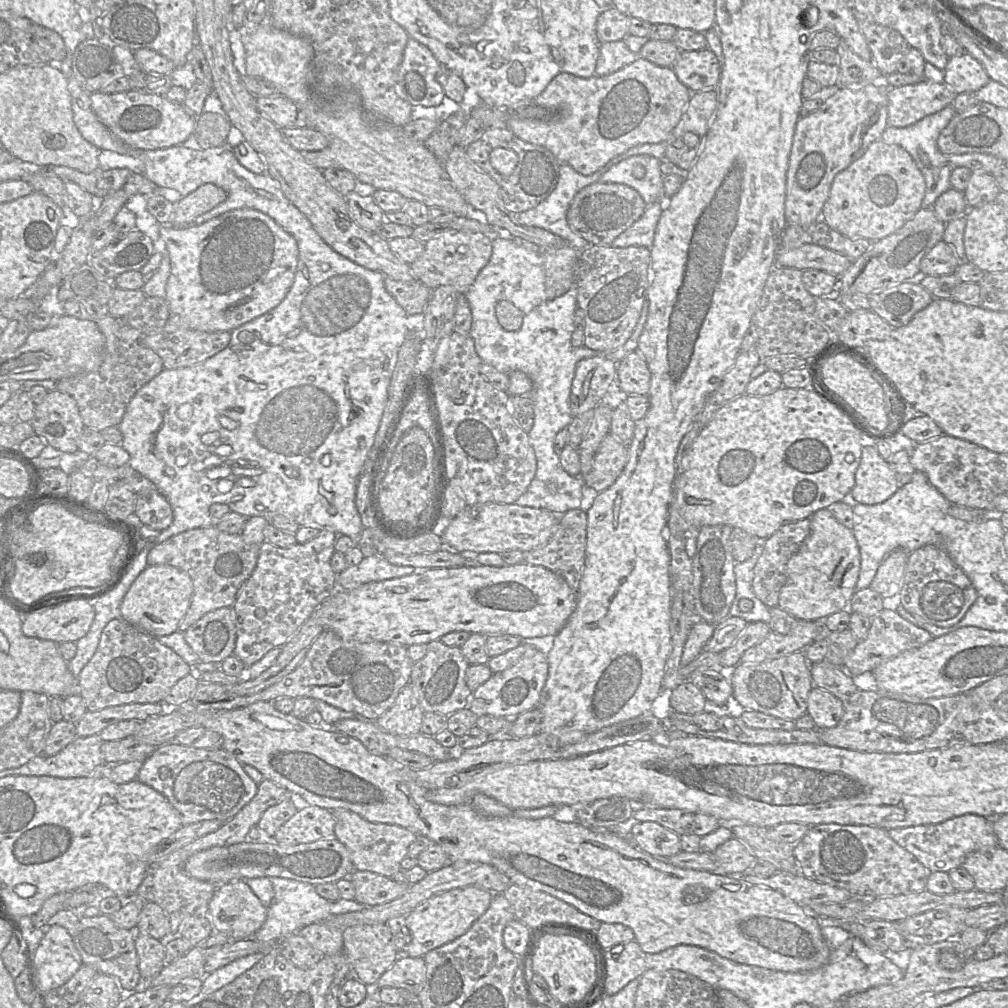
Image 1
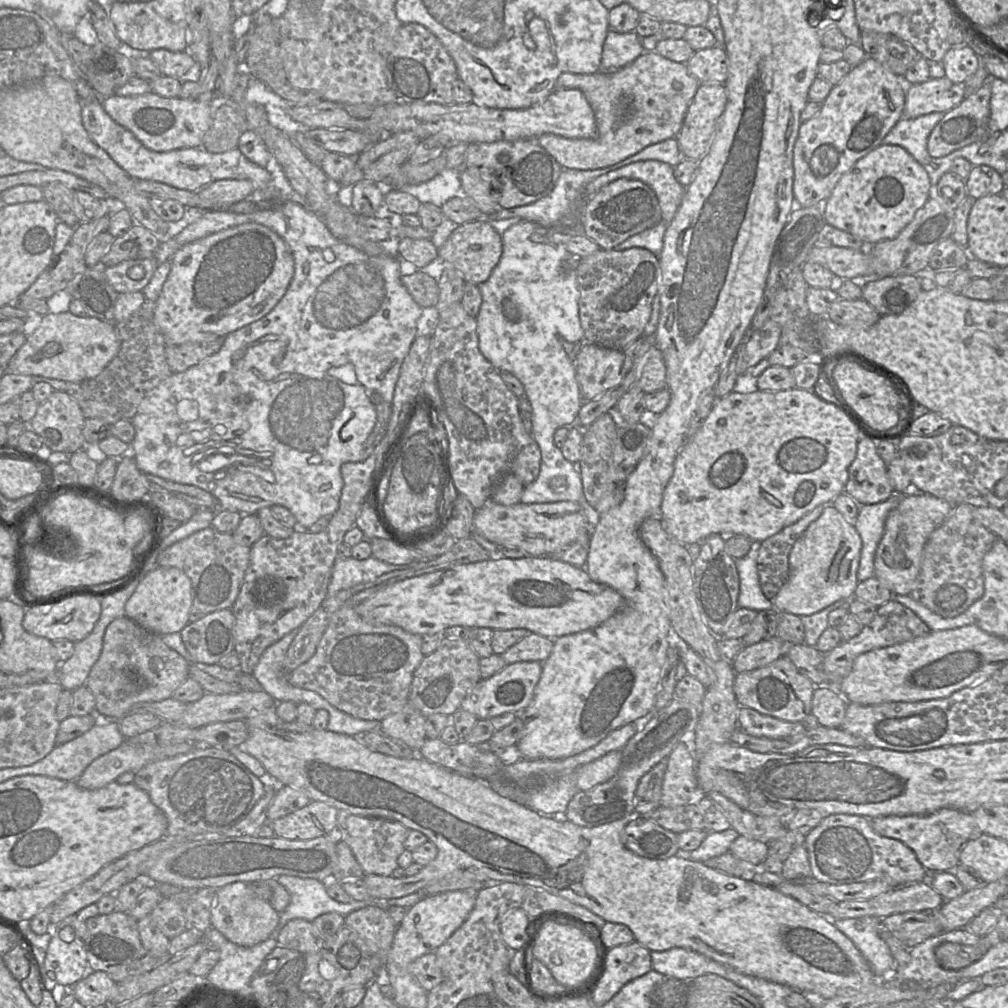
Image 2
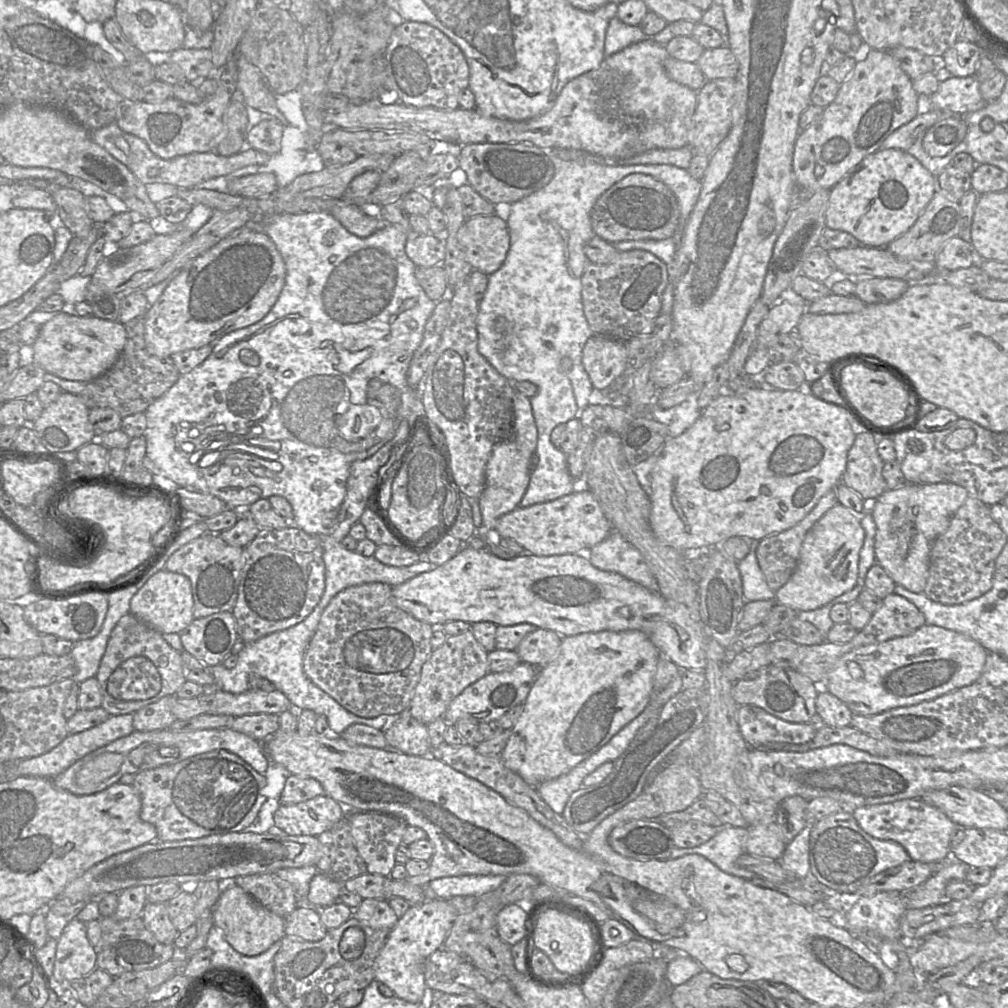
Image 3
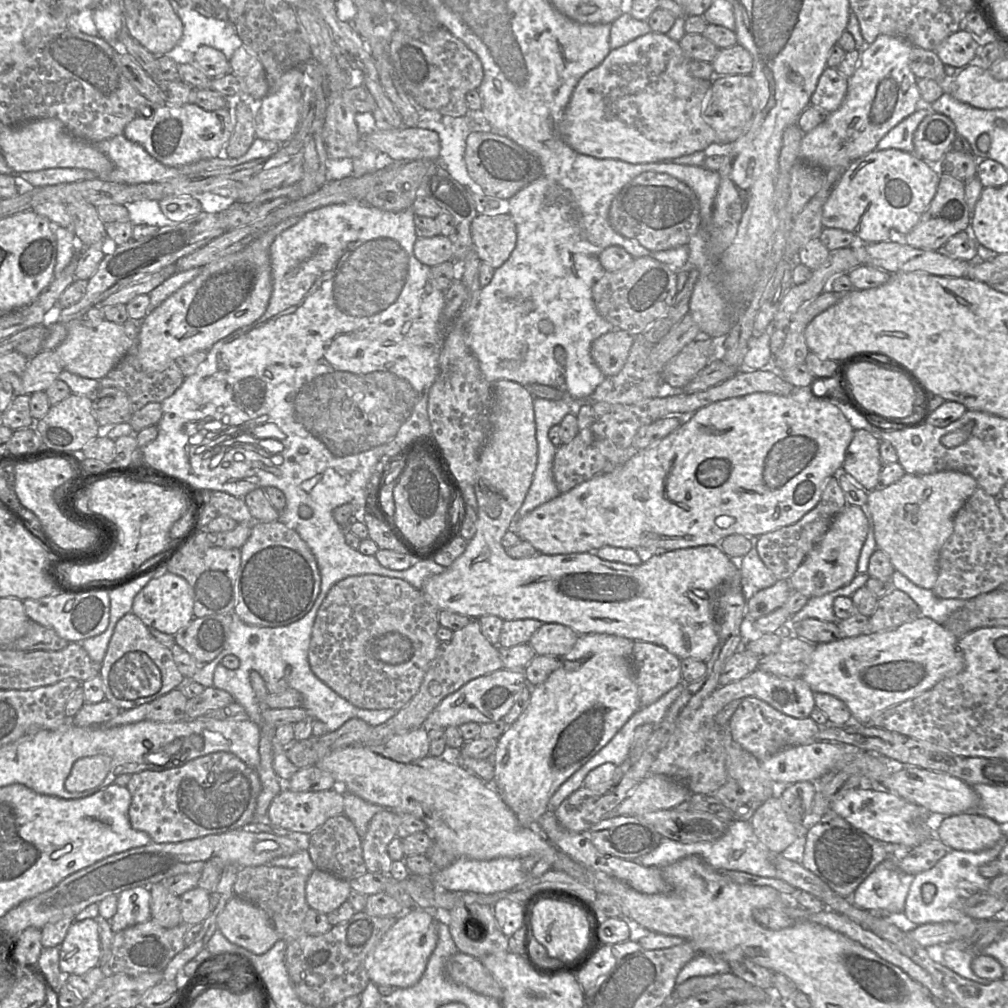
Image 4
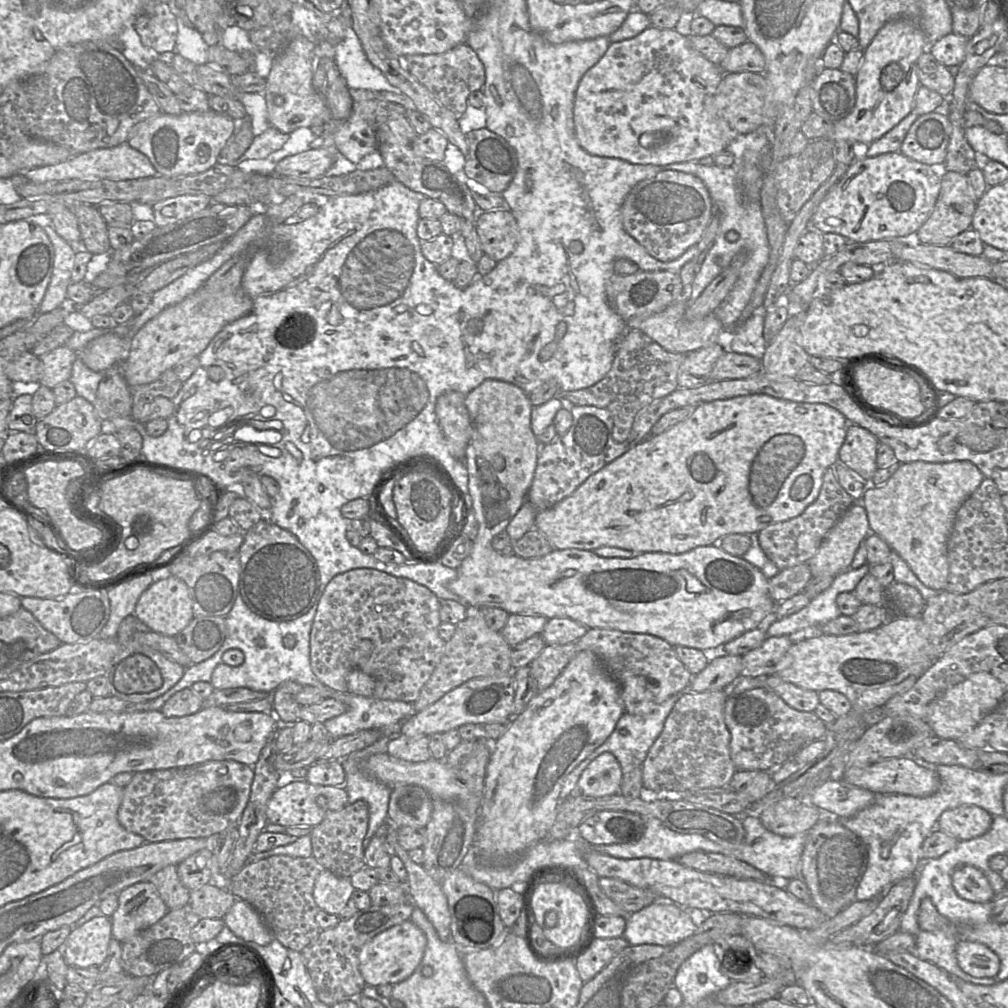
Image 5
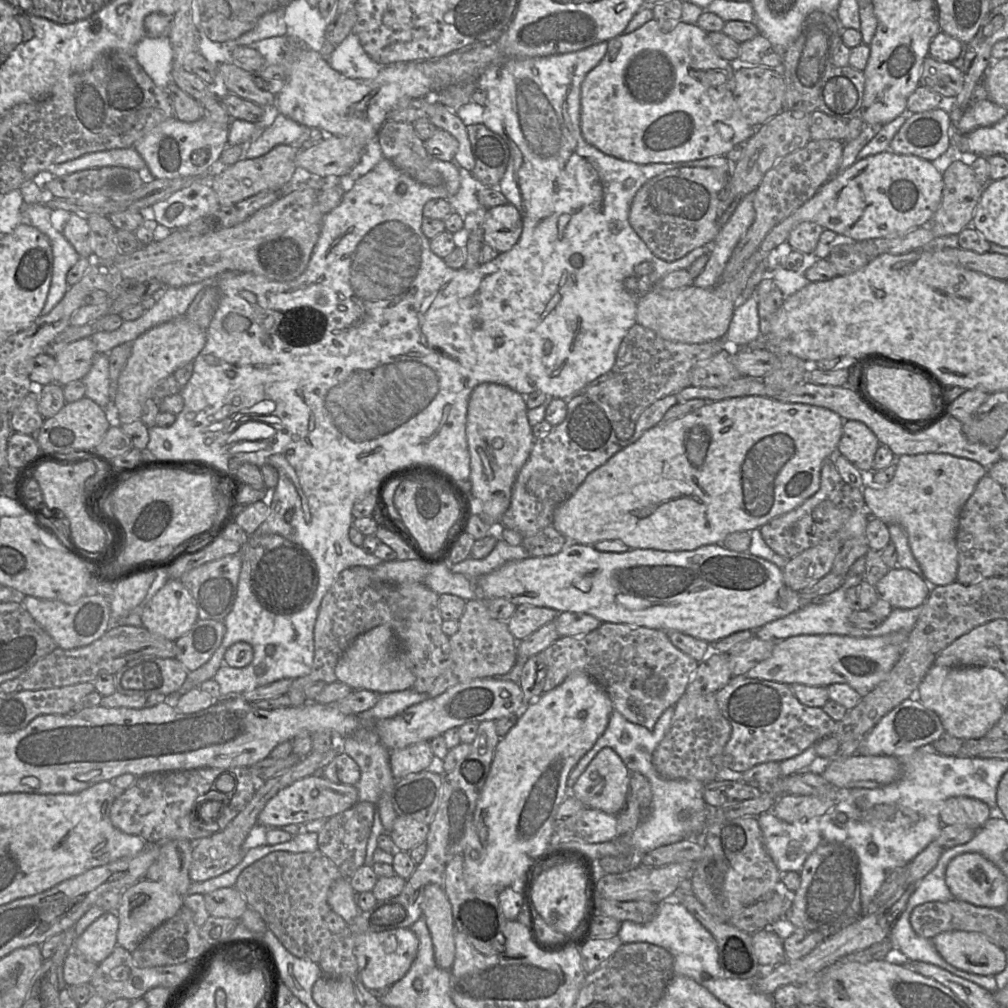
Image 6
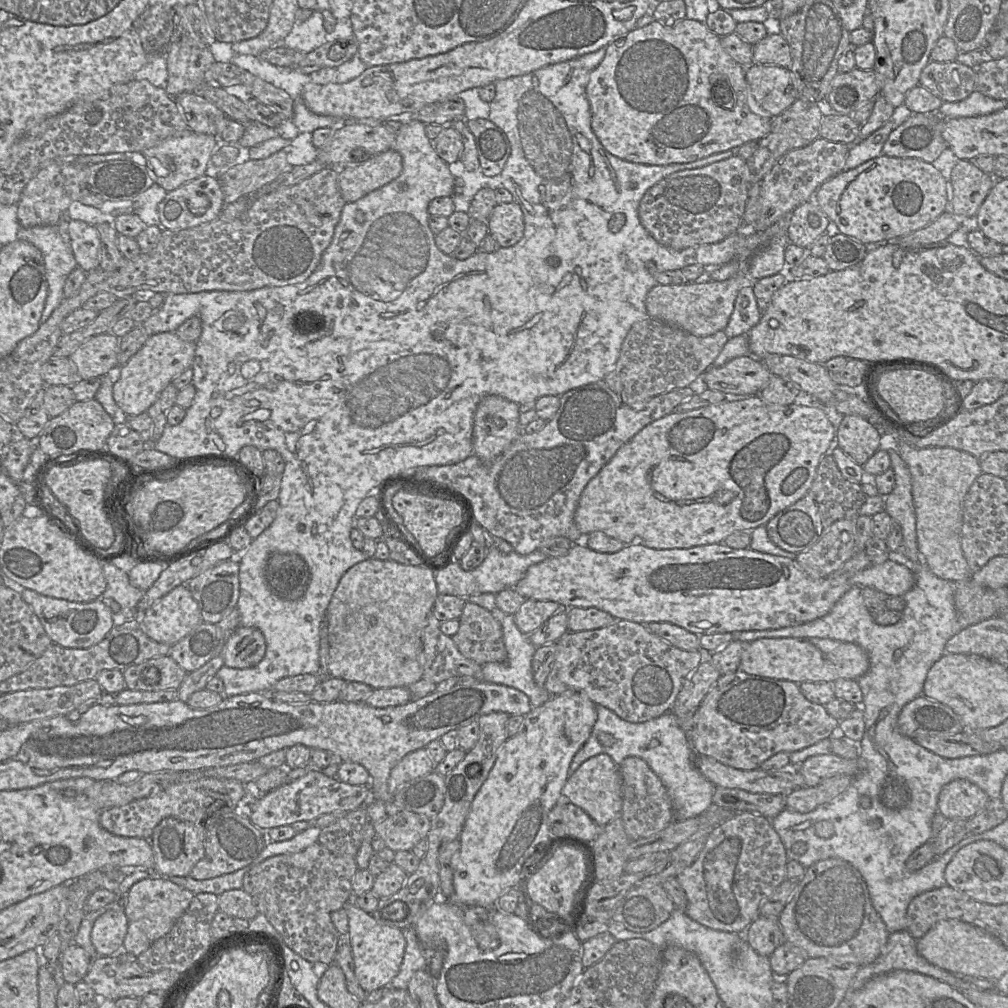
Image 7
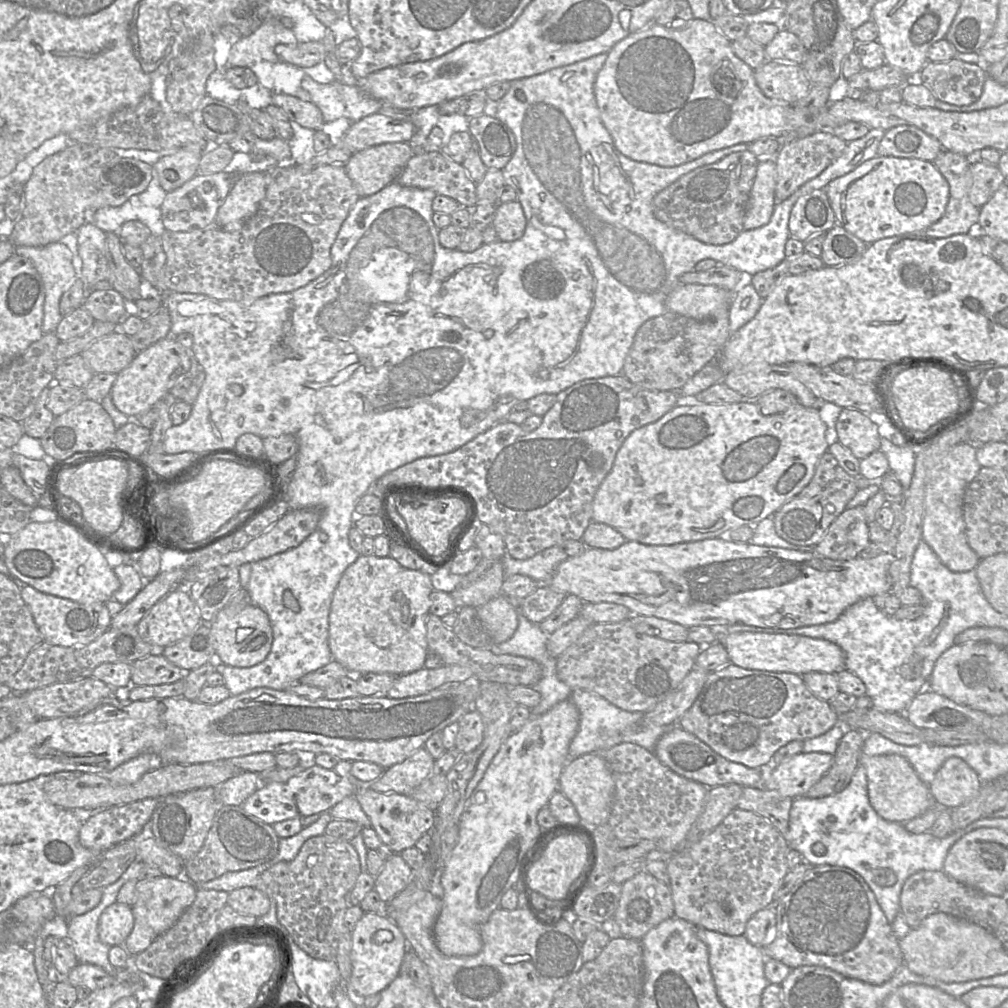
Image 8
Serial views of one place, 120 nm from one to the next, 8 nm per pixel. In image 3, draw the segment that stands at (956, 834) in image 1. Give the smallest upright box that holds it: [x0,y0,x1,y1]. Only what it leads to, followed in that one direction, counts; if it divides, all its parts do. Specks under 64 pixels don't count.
[853,799,962,863]

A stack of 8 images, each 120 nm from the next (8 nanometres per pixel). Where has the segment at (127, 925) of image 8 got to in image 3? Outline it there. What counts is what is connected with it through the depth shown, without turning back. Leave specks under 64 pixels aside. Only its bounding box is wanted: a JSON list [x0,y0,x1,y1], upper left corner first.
[53,918,98,986]

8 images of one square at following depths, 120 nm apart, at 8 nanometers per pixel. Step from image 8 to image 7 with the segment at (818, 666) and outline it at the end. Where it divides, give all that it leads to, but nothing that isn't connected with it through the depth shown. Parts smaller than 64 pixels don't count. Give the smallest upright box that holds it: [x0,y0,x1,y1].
[739,638,869,684]

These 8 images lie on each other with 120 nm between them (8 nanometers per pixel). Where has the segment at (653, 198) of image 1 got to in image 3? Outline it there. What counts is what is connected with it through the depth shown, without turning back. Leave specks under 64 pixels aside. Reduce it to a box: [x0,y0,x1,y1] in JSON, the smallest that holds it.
[632,164,701,244]

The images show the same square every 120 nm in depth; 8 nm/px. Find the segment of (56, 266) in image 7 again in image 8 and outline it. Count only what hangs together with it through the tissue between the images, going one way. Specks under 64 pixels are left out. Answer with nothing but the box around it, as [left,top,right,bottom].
[14,241,78,333]

